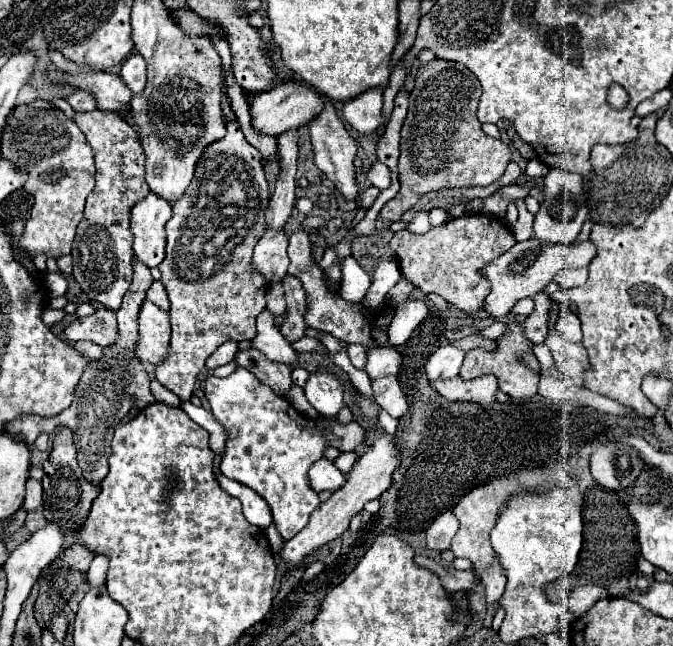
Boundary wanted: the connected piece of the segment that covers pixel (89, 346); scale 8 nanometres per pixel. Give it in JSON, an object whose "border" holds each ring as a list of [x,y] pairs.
{"border":[[[78,341],[78,343],[74,343],[74,347],[76,347],[78,351],[82,351],[82,353],[86,353],[86,355],[92,357],[92,359],[98,359],[98,357],[104,355],[104,347],[94,345],[92,341]]]}

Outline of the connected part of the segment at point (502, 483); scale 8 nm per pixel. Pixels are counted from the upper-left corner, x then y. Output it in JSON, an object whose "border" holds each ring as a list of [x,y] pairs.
{"border":[[[520,469],[518,473],[514,473],[514,477],[498,477],[494,481],[488,481],[486,485],[480,485],[480,489],[472,489],[472,493],[462,495],[458,499],[458,503],[454,505],[452,513],[460,521],[460,529],[458,529],[456,537],[452,539],[450,551],[454,553],[454,557],[464,557],[474,563],[474,569],[478,571],[478,575],[486,587],[486,601],[488,603],[496,603],[502,597],[504,585],[506,585],[506,577],[502,573],[498,557],[494,555],[494,549],[488,539],[490,529],[496,525],[498,513],[502,513],[502,509],[508,505],[510,497],[516,497],[522,493],[544,493],[546,487],[548,487],[548,471],[546,469]]]}

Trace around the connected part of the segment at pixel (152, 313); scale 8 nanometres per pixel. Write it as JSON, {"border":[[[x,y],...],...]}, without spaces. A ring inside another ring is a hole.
{"border":[[[146,299],[138,313],[138,339],[134,343],[134,355],[140,361],[160,363],[166,357],[168,341],[170,341],[168,313],[158,309],[150,299]]]}

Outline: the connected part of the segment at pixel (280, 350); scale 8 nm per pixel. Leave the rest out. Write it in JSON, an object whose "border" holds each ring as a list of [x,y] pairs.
{"border":[[[270,313],[258,315],[258,335],[252,341],[252,347],[264,353],[270,361],[278,363],[292,363],[296,361],[296,351],[290,347],[290,343],[282,337],[278,327],[274,325],[274,317]]]}

